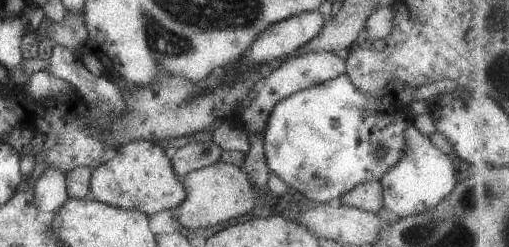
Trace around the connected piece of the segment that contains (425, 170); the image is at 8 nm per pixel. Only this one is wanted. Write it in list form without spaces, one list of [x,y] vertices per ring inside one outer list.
[[[412,122],[401,133],[405,139],[403,154],[396,163],[388,168],[379,179],[382,188],[383,208],[389,209],[398,218],[422,213],[425,209],[435,206],[445,195],[448,195],[460,175],[461,166],[453,156],[438,150],[428,137],[422,135]]]

